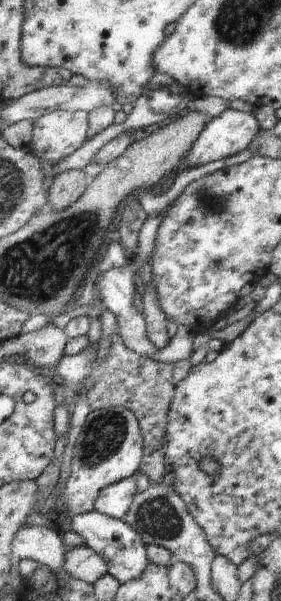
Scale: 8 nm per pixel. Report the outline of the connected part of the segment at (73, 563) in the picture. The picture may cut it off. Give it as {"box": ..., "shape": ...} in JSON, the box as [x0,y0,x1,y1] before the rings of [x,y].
{"box":[63,545,109,585],"shape":[[[88,545],[69,548],[63,569],[69,572],[69,576],[91,585],[109,574],[109,566],[107,566],[105,558],[102,558]]]}

